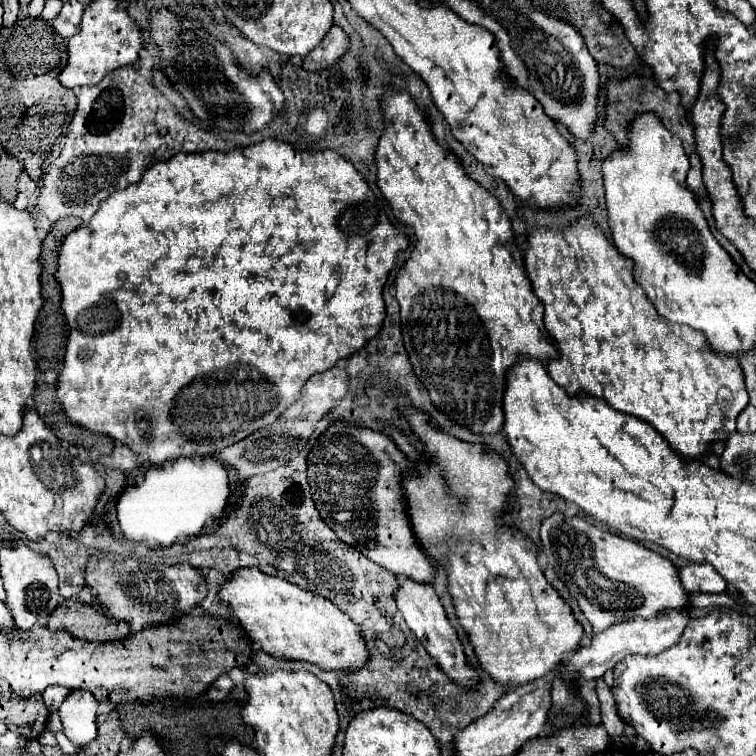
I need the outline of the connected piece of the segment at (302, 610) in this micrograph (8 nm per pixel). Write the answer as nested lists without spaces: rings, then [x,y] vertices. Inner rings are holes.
[[[243,568],[223,584],[219,598],[231,608],[233,616],[249,634],[253,648],[261,648],[277,660],[301,660],[321,670],[337,672],[355,672],[369,660],[369,648],[365,646],[359,624],[337,610],[327,598],[307,592],[287,580],[267,576],[257,568]]]

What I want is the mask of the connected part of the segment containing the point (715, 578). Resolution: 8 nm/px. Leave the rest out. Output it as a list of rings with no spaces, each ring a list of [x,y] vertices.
[[[689,564],[679,570],[679,576],[689,592],[721,594],[727,590],[727,582],[709,564]]]

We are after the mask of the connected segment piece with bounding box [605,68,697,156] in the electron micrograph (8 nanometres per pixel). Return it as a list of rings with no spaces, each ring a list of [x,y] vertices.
[[[643,68],[643,76],[635,76],[635,78],[627,78],[627,80],[611,80],[607,86],[607,130],[615,136],[615,140],[619,142],[619,146],[629,146],[629,128],[633,118],[645,114],[645,112],[653,112],[657,114],[657,118],[661,120],[661,124],[673,132],[677,138],[681,138],[685,154],[691,156],[697,152],[695,148],[695,132],[693,132],[693,122],[687,116],[685,108],[681,108],[679,104],[679,96],[677,94],[667,94],[665,90],[661,90],[655,82],[651,82],[649,72]]]

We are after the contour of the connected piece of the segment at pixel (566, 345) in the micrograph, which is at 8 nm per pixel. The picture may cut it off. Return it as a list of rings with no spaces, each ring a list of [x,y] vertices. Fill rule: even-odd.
[[[581,218],[579,222],[575,222],[569,228],[551,228],[551,230],[533,230],[533,234],[529,236],[529,252],[525,252],[525,268],[527,268],[527,276],[531,280],[533,292],[535,296],[541,300],[541,304],[545,306],[545,328],[547,332],[557,340],[559,344],[559,352],[561,358],[553,360],[547,364],[547,372],[549,376],[561,386],[565,388],[567,396],[577,396],[577,394],[587,394],[593,398],[603,398],[611,408],[631,414],[647,424],[651,424],[667,442],[669,446],[685,460],[697,460],[705,454],[711,454],[711,444],[713,442],[725,442],[729,438],[729,434],[735,432],[735,420],[737,416],[743,412],[743,408],[749,404],[749,396],[745,390],[745,382],[743,382],[743,372],[741,366],[737,362],[737,358],[733,356],[721,356],[717,352],[713,352],[709,348],[709,342],[705,338],[705,334],[701,330],[693,330],[681,324],[671,324],[669,320],[665,320],[663,316],[659,316],[659,312],[655,310],[655,306],[649,302],[647,294],[643,292],[643,288],[637,284],[635,276],[633,276],[633,260],[625,258],[623,254],[619,254],[603,236],[601,228],[597,228],[597,224],[591,218]]]

